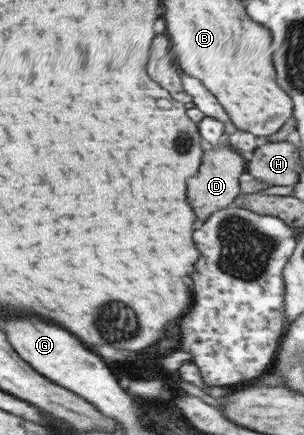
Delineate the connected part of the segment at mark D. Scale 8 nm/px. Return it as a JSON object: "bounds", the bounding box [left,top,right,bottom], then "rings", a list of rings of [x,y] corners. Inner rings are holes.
{"bounds":[187,143,243,222],"rings":[[[222,143],[221,148],[211,148],[211,150],[202,150],[201,164],[197,168],[197,174],[189,178],[187,186],[187,202],[193,204],[191,208],[197,210],[197,220],[203,222],[211,213],[215,213],[221,208],[227,208],[231,202],[237,198],[239,186],[237,178],[243,172],[243,158],[235,154],[233,150],[225,148]]]}

